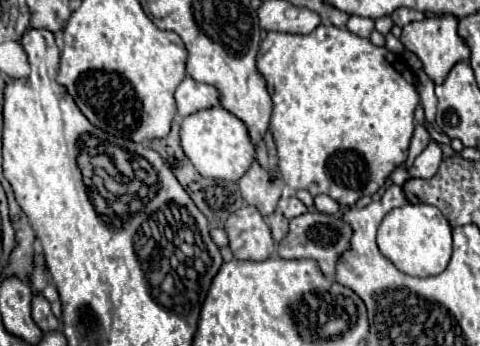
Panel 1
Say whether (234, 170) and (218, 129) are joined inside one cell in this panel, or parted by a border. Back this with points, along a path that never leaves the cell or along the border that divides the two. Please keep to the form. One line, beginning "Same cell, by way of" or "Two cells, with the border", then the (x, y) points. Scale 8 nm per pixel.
Same cell, by way of (225, 157)

